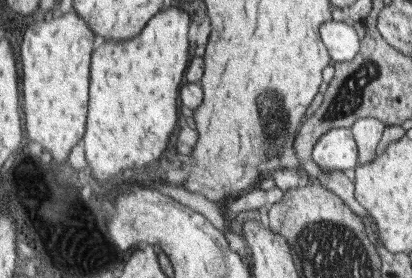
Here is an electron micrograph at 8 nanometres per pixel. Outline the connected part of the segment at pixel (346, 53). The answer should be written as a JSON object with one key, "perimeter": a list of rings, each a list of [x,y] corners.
{"perimeter":[[[345,21],[324,22],[320,26],[320,37],[325,41],[329,56],[337,63],[353,60],[361,47],[355,28]]]}

